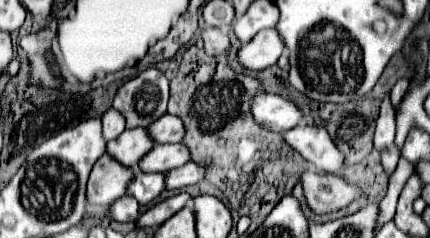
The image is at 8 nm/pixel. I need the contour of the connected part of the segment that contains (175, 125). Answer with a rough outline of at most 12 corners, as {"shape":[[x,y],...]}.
{"shape":[[165,113],[147,127],[155,143],[179,143],[183,121]]}

